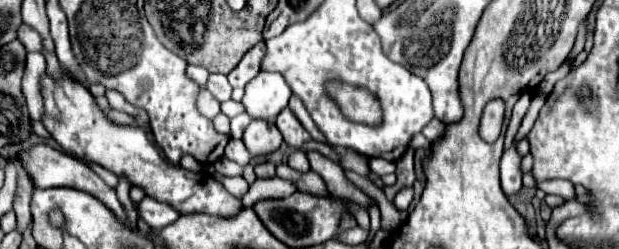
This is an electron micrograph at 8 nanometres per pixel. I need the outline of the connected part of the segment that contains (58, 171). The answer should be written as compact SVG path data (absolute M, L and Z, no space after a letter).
M45 143L31 145L29 149L19 151L17 157L19 157L21 167L27 171L29 179L33 181L35 187L39 187L39 189L47 189L47 187L73 187L73 189L87 191L87 193L91 193L93 197L97 197L99 201L103 201L123 223L127 223L125 209L123 209L123 205L119 203L115 189L109 189L109 187L105 185L105 181L103 181L85 161L81 161L81 159L69 155L69 153L61 153L61 151L57 151L57 149L53 149L53 147L45 145Z

